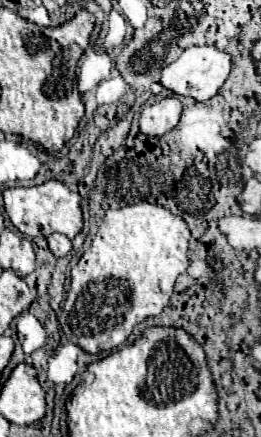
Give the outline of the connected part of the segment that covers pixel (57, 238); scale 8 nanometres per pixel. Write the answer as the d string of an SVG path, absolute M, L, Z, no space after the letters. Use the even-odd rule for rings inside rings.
M52 233L48 237L48 245L50 245L50 251L56 255L56 257L64 257L66 253L72 251L72 241L62 235L62 233Z

